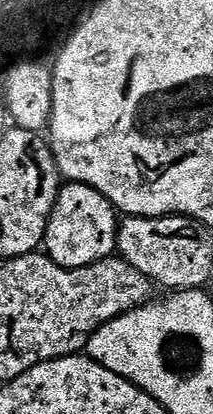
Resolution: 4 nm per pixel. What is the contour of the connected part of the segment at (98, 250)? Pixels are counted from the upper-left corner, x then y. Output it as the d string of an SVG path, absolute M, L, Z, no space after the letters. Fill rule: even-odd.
M66 182L48 220L44 250L56 264L69 270L84 268L111 257L118 249L119 211L99 190L79 182Z

